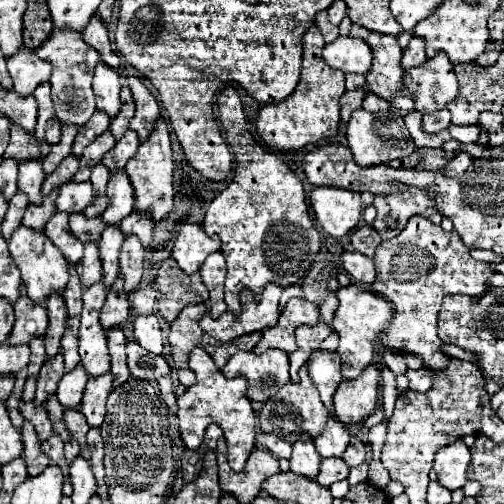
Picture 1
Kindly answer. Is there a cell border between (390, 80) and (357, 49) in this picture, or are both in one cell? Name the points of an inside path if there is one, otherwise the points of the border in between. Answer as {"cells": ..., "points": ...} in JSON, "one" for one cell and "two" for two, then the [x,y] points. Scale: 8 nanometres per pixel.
{"cells":"two","points":[[350,35],[351,37],[365,40],[366,44],[372,49],[372,67],[365,75]]}

